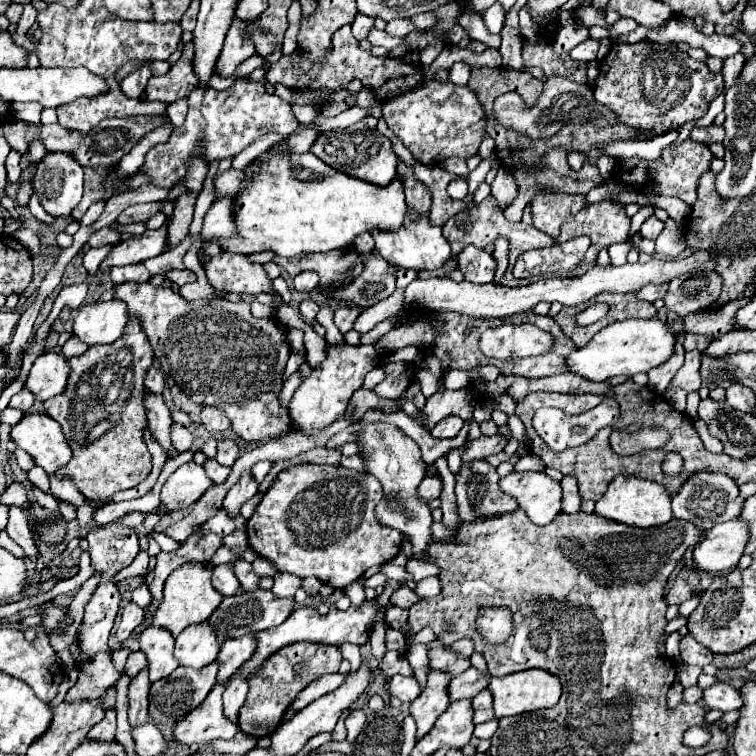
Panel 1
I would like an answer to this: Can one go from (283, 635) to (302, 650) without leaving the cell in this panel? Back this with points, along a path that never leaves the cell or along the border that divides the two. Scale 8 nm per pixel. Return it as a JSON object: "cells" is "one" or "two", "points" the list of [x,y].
{"cells":"two","points":[[248,680],[275,651],[280,651],[281,647],[286,647],[291,643],[309,640],[310,642],[339,646]]}

